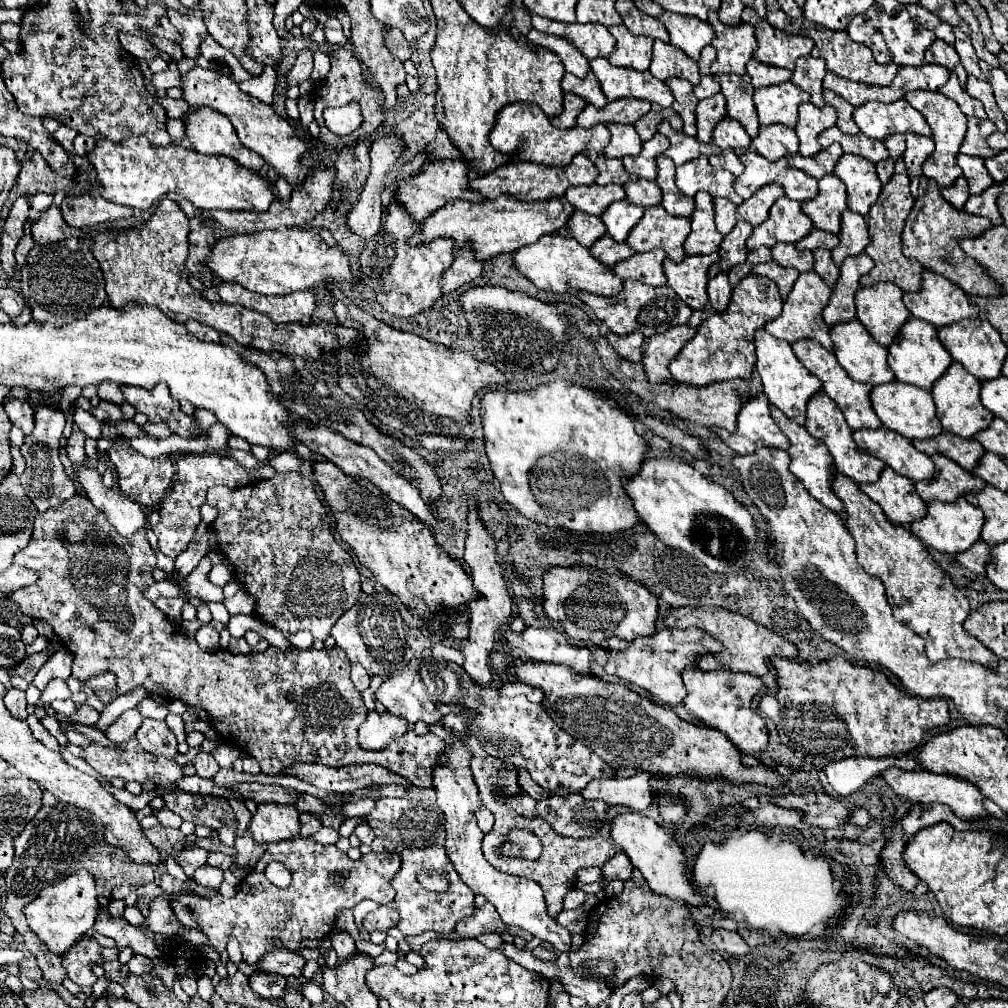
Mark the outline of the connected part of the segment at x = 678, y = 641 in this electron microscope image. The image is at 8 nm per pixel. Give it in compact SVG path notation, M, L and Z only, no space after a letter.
M663 628L651 636L637 636L631 642L611 636L607 638L609 662L605 664L605 672L647 690L661 706L675 706L683 702L687 694L681 680L683 668L695 666L695 660L703 652L717 652L717 648L721 648L721 644L701 628Z

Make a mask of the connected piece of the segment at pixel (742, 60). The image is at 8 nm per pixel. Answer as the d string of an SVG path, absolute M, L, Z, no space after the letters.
M717 12L709 14L711 28L715 30L713 48L717 50L717 60L711 64L713 74L745 74L745 64L751 60L757 38L751 24L739 24L739 26L727 26L719 20Z

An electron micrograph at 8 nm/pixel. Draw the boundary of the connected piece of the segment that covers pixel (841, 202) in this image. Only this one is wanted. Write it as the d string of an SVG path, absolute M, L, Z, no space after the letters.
M829 174L819 180L819 196L803 202L803 212L813 220L815 228L839 234L841 232L841 212L847 208L845 184Z

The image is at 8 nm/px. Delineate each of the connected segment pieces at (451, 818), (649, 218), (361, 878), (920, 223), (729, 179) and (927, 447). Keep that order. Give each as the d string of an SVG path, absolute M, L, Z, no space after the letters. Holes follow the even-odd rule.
M451 736L451 740L453 740L453 748L449 748L449 756L453 754L453 760L457 760L457 768L437 768L437 772L433 772L433 788L437 790L437 806L445 814L445 832L447 832L445 848L449 852L449 858L453 862L457 874L475 894L485 896L487 902L491 902L497 908L501 920L507 926L517 926L517 928L527 930L541 942L549 942L557 952L569 952L571 950L571 932L565 926L561 926L557 922L557 918L547 914L541 886L535 880L499 872L485 860L485 856L481 852L483 832L479 830L477 818L475 818L475 812L483 806L483 802L479 798L479 792L475 788L477 784L475 784L471 768L469 768L471 754L463 746L461 740L457 740L455 736Z
M651 206L645 210L639 224L631 230L627 244L635 252L647 252L663 248L675 262L685 258L683 242L691 232L691 220L683 216L671 216L663 206Z
M295 838L295 840L269 844L269 848L259 858L253 872L241 880L237 896L223 898L221 894L217 894L215 898L201 898L201 896L193 896L193 894L179 894L179 896L171 898L171 906L173 906L177 920L185 928L197 928L197 930L205 932L209 938L207 944L217 948L217 952L225 950L229 936L235 936L241 944L243 958L249 964L255 964L265 952L271 952L275 948L271 944L273 938L279 938L283 944L287 944L287 948L301 950L301 944L299 944L301 940L328 937L335 926L335 918L341 910L353 908L365 898L375 900L379 904L391 904L395 898L395 890L391 888L389 882L399 870L401 870L401 858L395 852L369 852L369 854L361 856L361 860L353 862L345 852L337 850L337 846L323 846L311 838ZM269 862L281 862L291 872L291 884L287 888L275 888L265 878L265 866Z
M923 176L921 184L919 184L919 198L915 200L911 218L901 236L903 238L903 254L907 258L919 260L927 270L933 270L935 274L945 276L947 280L951 280L953 284L957 284L971 296L1001 296L1001 288L997 286L997 282L989 274L985 278L985 270L981 268L981 264L977 264L977 260L969 258L959 246L961 238L981 236L985 232L985 228L989 230L991 226L993 224L987 218L979 218L979 220L973 220L971 228L969 228L963 220L959 220L959 210L953 208L941 196L939 186L933 184L933 180Z
M699 156L697 160L685 162L677 168L677 186L689 198L693 198L699 190L707 190L713 198L725 196L735 204L741 204L743 198L735 194L733 182L735 176L727 170L715 170L707 156Z
M943 432L931 440L913 440L913 446L919 452L925 452L929 456L943 454L943 456L951 458L953 462L957 462L965 470L973 470L979 464L981 456L985 454L985 448L977 440L959 438L949 432Z

